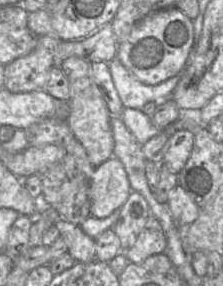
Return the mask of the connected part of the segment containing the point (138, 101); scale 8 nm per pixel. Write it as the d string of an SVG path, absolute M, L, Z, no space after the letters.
M117 55L108 65L123 106L141 111L146 103L154 102L156 105L160 105L171 99L175 87L187 69L184 66L175 76L156 85L147 85L128 70Z

